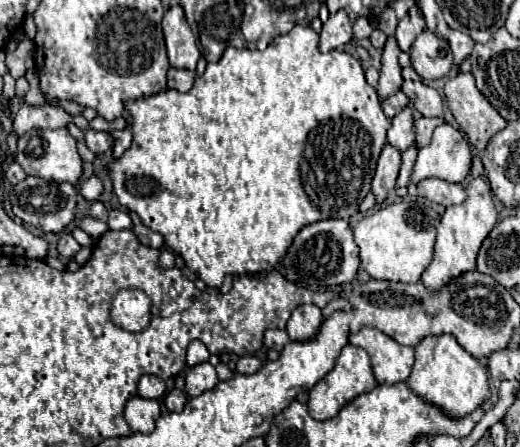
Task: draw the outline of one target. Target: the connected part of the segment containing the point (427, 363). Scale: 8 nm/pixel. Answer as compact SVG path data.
M432 335L422 339L416 347L416 361L408 377L408 387L426 403L438 407L444 415L452 419L462 419L474 409L482 407L490 397L488 369L478 363L470 353L466 353L452 335Z

